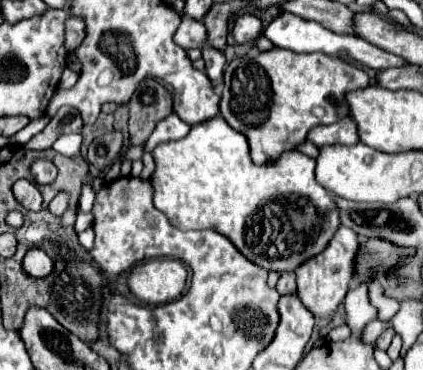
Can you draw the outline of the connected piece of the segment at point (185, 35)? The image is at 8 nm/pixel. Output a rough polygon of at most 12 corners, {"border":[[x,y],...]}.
{"border":[[183,17],[175,43],[183,49],[205,43],[205,25]]}

